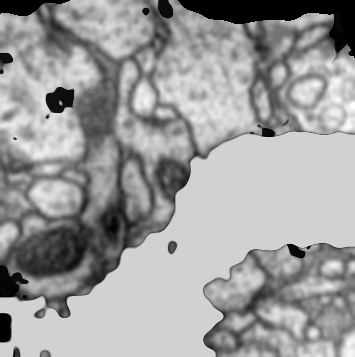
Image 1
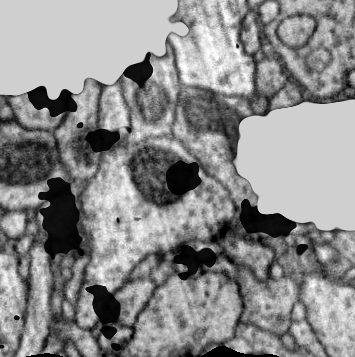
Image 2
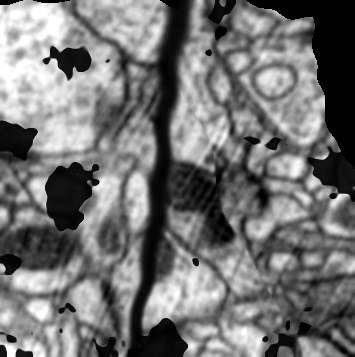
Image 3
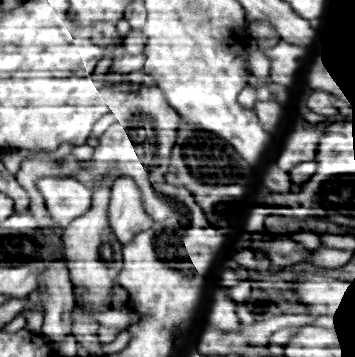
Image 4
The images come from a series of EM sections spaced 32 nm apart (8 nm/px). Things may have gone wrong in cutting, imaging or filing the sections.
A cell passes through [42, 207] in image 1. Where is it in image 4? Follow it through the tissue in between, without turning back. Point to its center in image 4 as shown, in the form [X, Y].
[66, 198]

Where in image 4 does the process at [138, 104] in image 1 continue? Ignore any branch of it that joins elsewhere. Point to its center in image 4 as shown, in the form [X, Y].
[135, 40]

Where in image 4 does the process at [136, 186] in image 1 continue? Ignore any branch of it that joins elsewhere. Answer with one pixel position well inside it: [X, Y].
[127, 217]

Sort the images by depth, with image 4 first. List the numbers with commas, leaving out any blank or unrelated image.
4, 3, 2, 1

